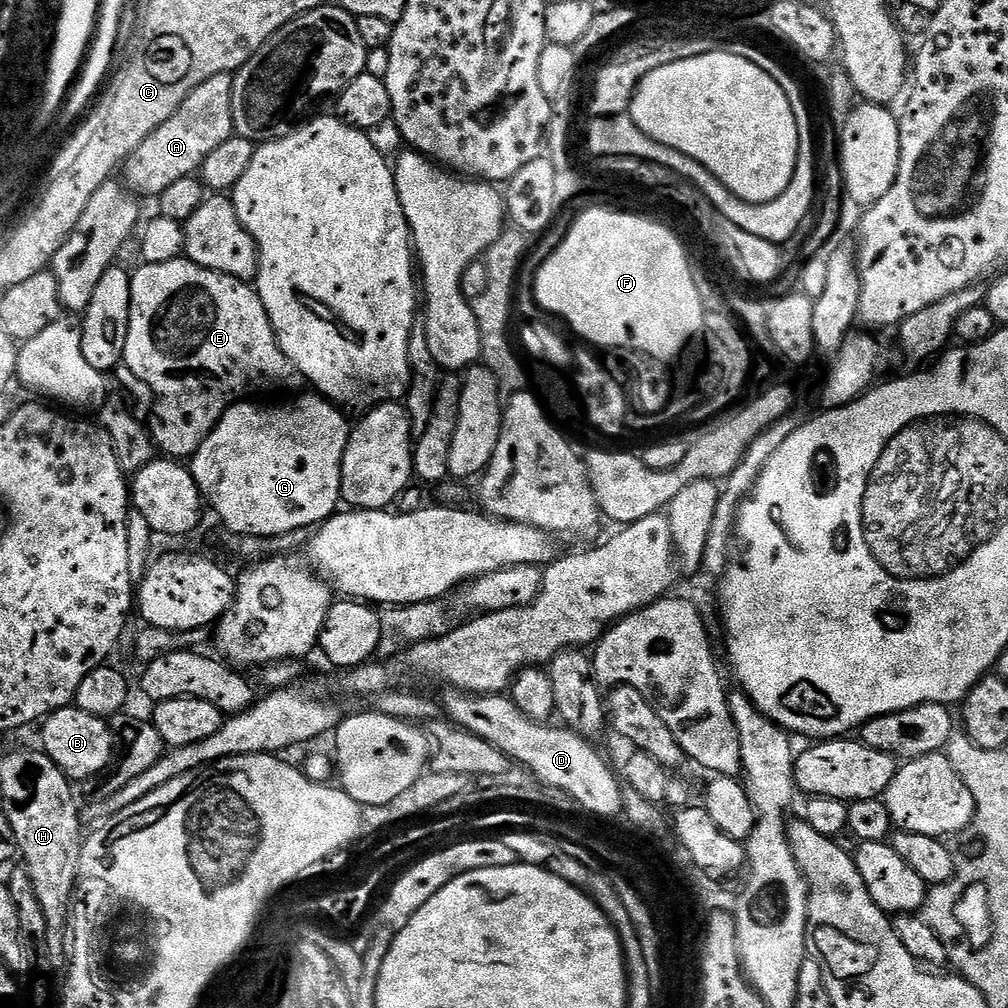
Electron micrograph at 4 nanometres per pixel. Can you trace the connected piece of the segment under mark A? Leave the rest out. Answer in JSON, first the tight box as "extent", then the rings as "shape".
{"extent":[122,72,234,198],"shape":[[[227,72],[206,78],[206,82],[202,82],[202,86],[195,88],[186,102],[178,106],[176,113],[162,122],[162,126],[158,126],[158,130],[154,130],[154,134],[150,134],[142,146],[138,146],[133,156],[127,157],[122,168],[123,179],[137,197],[159,198],[166,189],[174,186],[174,182],[195,177],[206,158],[210,158],[210,154],[214,154],[222,142],[234,135],[232,81],[233,77]]]}

